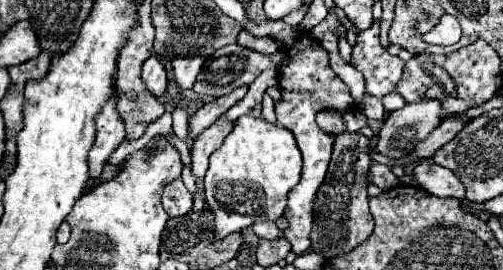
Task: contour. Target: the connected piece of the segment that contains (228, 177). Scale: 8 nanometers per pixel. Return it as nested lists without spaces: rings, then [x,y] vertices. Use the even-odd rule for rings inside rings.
[[[243,115],[223,145],[211,155],[205,175],[205,199],[215,213],[215,237],[225,237],[257,221],[277,221],[285,207],[289,191],[301,177],[301,151],[289,129],[265,119]]]

